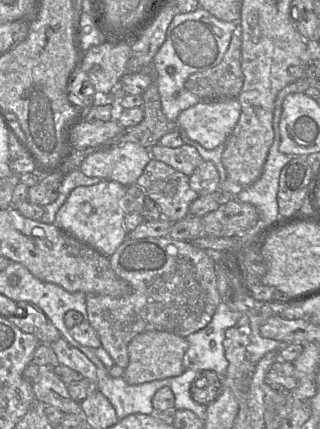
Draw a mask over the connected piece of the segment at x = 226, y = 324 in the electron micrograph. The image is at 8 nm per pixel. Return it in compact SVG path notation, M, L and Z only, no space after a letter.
M221 302L210 323L186 338L188 349L183 357L184 368L194 371L209 370L222 377L229 364L223 346L225 334L227 329L236 326L240 317L241 313L231 310Z

